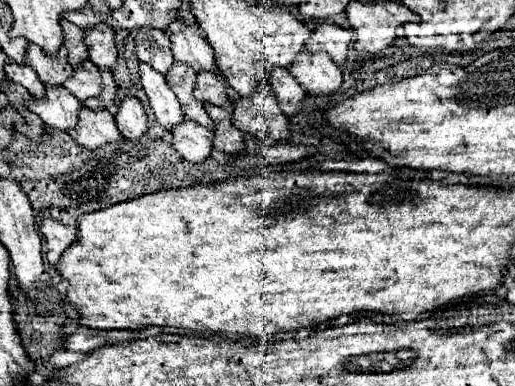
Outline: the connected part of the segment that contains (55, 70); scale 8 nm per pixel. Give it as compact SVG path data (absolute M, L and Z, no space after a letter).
M28 44L24 64L32 66L44 84L58 84L58 86L62 84L62 80L66 80L66 76L70 76L70 70L72 70L72 66L66 60L64 44L60 46L56 56L48 56L36 44Z

